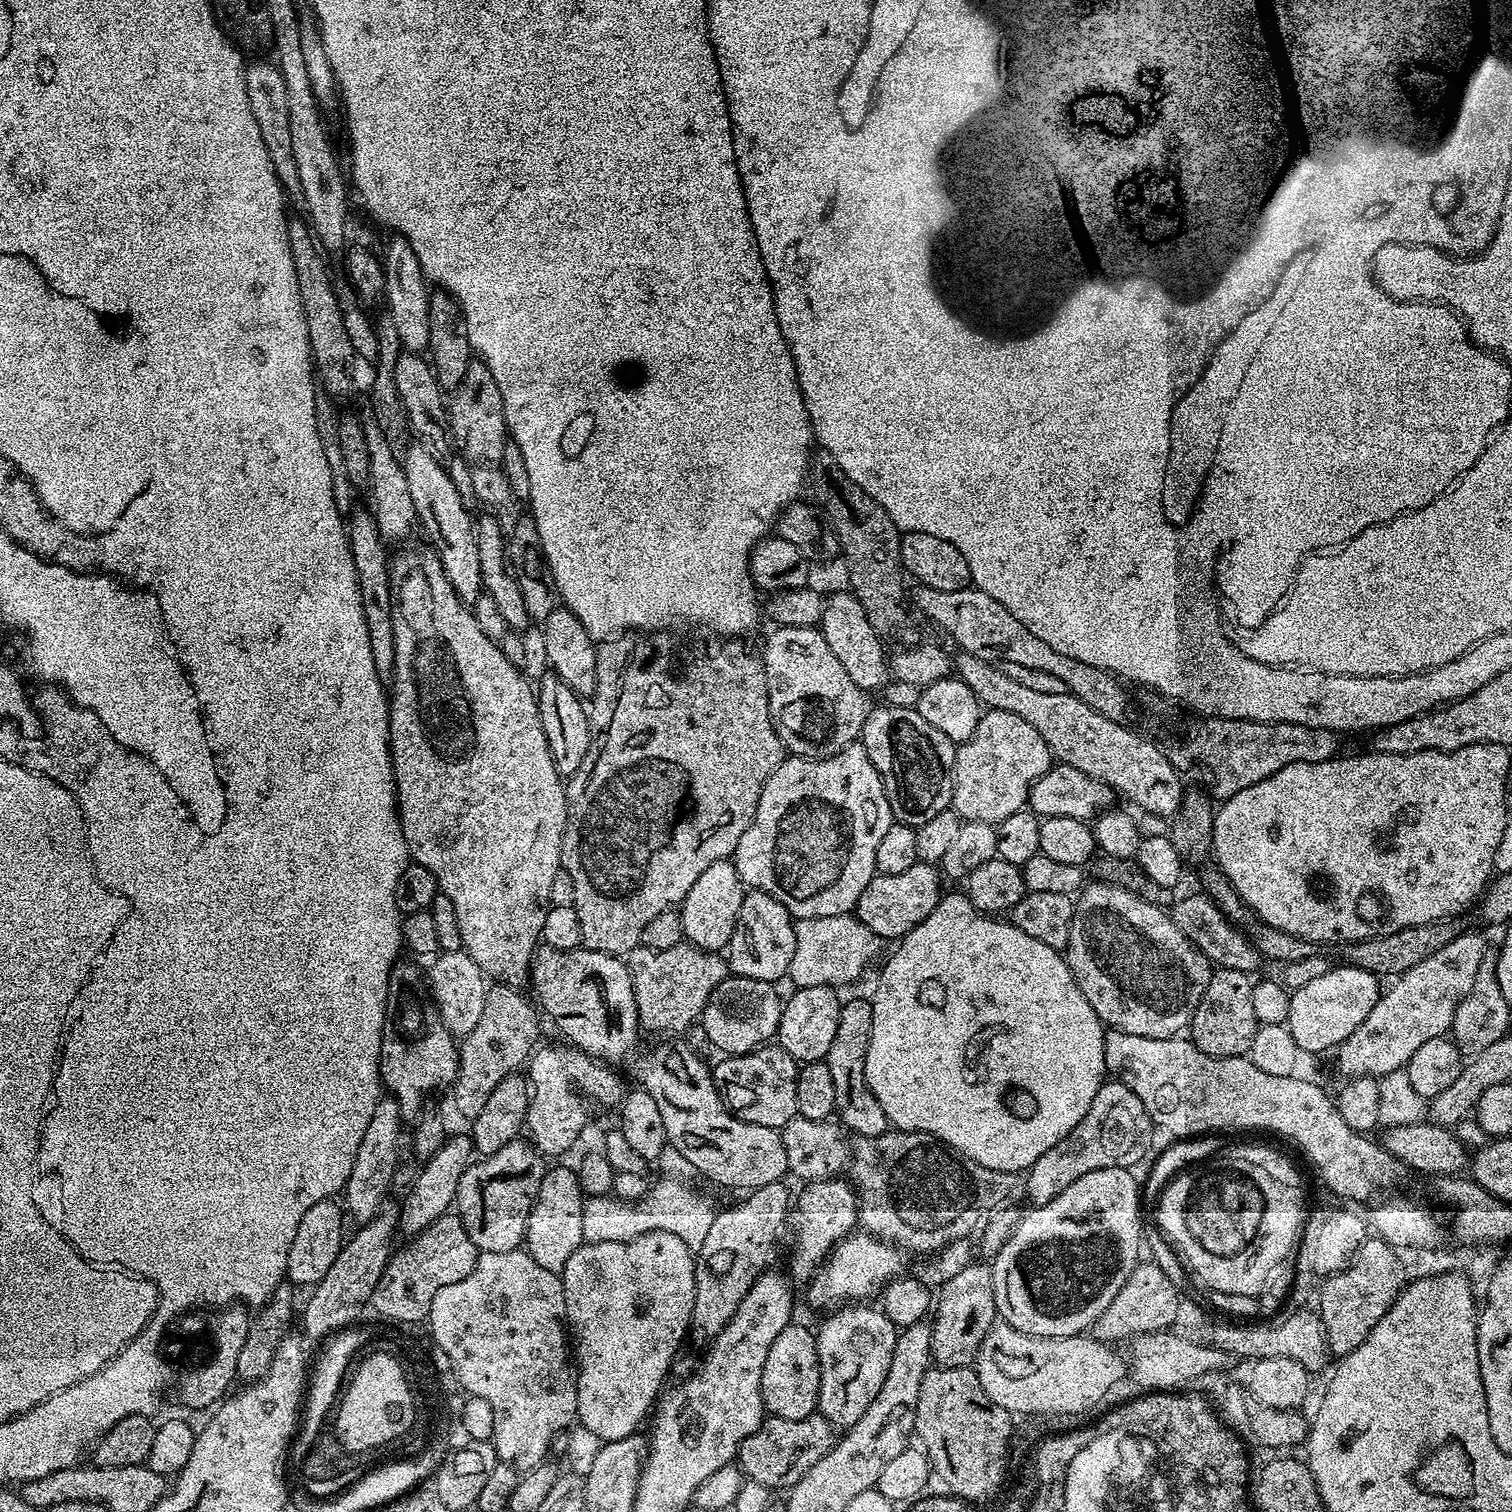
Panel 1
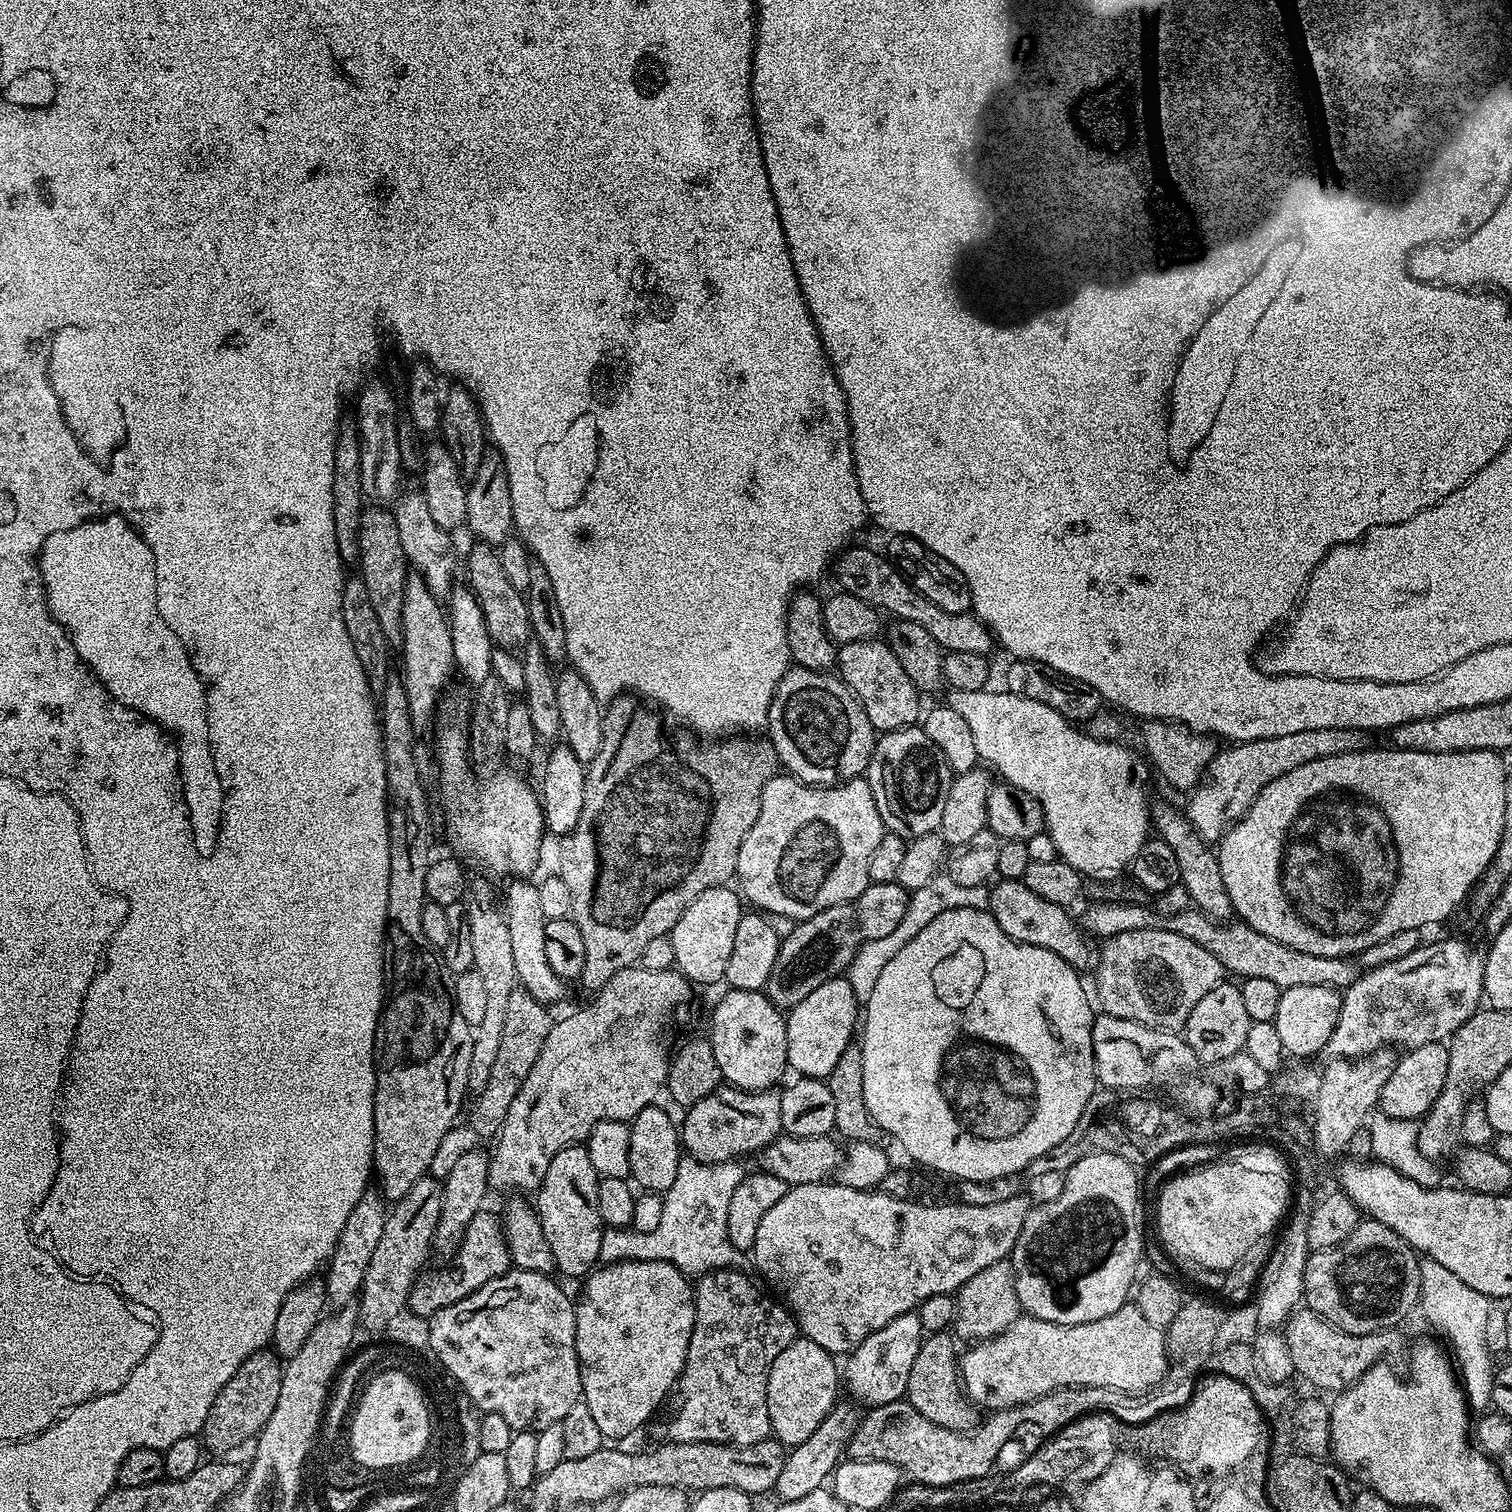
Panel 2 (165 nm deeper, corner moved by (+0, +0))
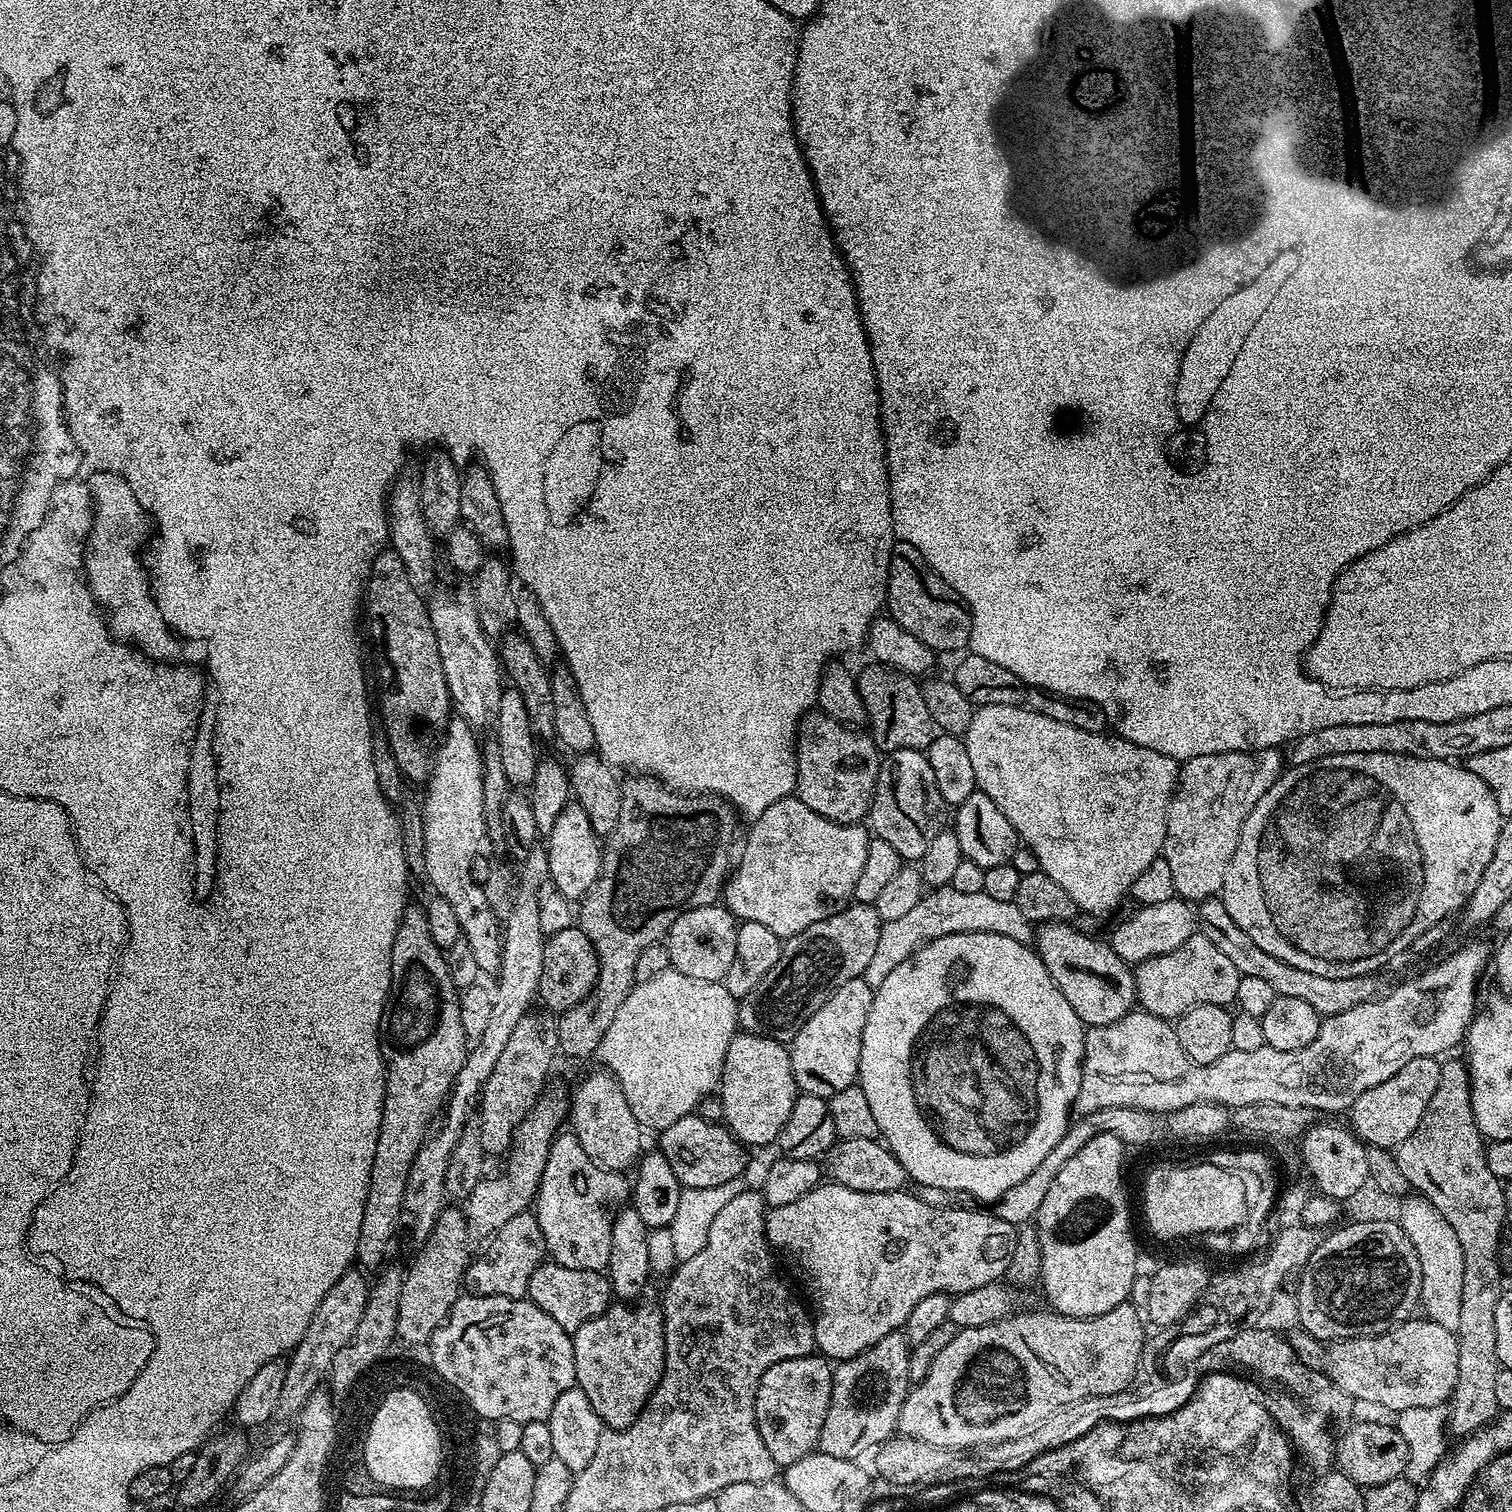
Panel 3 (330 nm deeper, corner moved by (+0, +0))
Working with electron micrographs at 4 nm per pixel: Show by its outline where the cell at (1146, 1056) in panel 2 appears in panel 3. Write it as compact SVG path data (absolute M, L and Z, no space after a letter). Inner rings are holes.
M1472 940L1469 944L1462 945L1457 952L1450 953L1441 964L1436 964L1433 968L1428 968L1425 972L1420 972L1417 976L1412 976L1409 980L1402 981L1397 988L1392 988L1389 992L1387 989L1383 994L1377 996L1375 1000L1367 1000L1358 1006L1350 1006L1350 1010L1342 1010L1340 1014L1323 1017L1318 1030L1318 1038L1314 1038L1314 1042L1310 1042L1310 1046L1306 1046L1302 1050L1274 1050L1267 1046L1258 1050L1231 1048L1226 1054L1222 1054L1222 1058L1218 1058L1218 1062L1210 1062L1209 1064L1199 1064L1188 1057L1186 1050L1182 1050L1182 1042L1178 1042L1175 1027L1169 1021L1143 1010L1130 1011L1122 1018L1118 1018L1118 1022L1106 1026L1098 1026L1097 1028L1089 1027L1085 1031L1082 1082L1080 1083L1078 1098L1074 1105L1075 1111L1083 1114L1094 1110L1106 1110L1106 1106L1130 1106L1131 1108L1141 1108L1147 1112L1171 1114L1177 1112L1179 1108L1185 1108L1191 1104L1222 1104L1229 1110L1235 1110L1242 1106L1250 1106L1254 1102L1278 1102L1278 1106L1306 1106L1307 1108L1318 1110L1322 1114L1328 1114L1328 1112L1347 1113L1354 1101L1362 1094L1366 1094L1366 1090L1386 1082L1386 1078L1394 1078L1394 1074L1398 1074L1398 1070L1402 1070L1402 1066L1406 1066L1406 1062L1414 1062L1414 1058L1419 1056L1443 1057L1448 1054L1443 1054L1443 1052L1450 1051L1455 1044L1459 1045L1463 1041L1464 1037L1468 1035L1468 1027L1472 1024L1472 1017L1478 1011L1476 987L1480 984L1480 975L1483 974L1484 967L1487 964L1489 967L1490 944L1488 948L1486 941Z

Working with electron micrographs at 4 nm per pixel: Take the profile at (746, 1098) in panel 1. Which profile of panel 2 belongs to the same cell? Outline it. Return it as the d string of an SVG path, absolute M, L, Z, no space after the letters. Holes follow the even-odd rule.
M721 1086L702 1102L683 1113L682 1144L703 1164L724 1164L727 1160L744 1158L747 1152L759 1153L773 1144L782 1132L782 1102L780 1092L765 1090L747 1092L741 1088Z

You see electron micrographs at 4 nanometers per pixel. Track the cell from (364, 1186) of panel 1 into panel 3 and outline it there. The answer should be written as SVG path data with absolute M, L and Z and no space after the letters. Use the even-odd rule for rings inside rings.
M349 1270L326 1290L326 1298L318 1302L318 1310L314 1310L314 1318L310 1318L310 1326L306 1326L306 1334L297 1342L287 1357L284 1369L286 1379L282 1381L282 1394L278 1397L276 1411L280 1416L291 1417L299 1409L300 1405L308 1399L308 1395L317 1387L321 1379L327 1377L330 1366L334 1362L334 1354L354 1338L354 1330L358 1330L358 1322L362 1318L362 1310L366 1310L369 1277L360 1270Z

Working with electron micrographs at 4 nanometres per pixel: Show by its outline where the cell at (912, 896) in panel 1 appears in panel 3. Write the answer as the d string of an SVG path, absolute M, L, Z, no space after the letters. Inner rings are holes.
M852 902L834 915L822 918L822 922L814 922L814 926L806 926L806 930L787 937L780 949L778 962L774 962L774 970L770 970L770 974L766 974L766 978L762 978L762 982L758 982L758 986L739 1001L739 1027L770 1036L773 1040L791 1042L798 1030L802 1030L804 1020L810 1018L818 1006L826 1003L837 988L863 977L877 949L881 923L878 910L873 905Z

